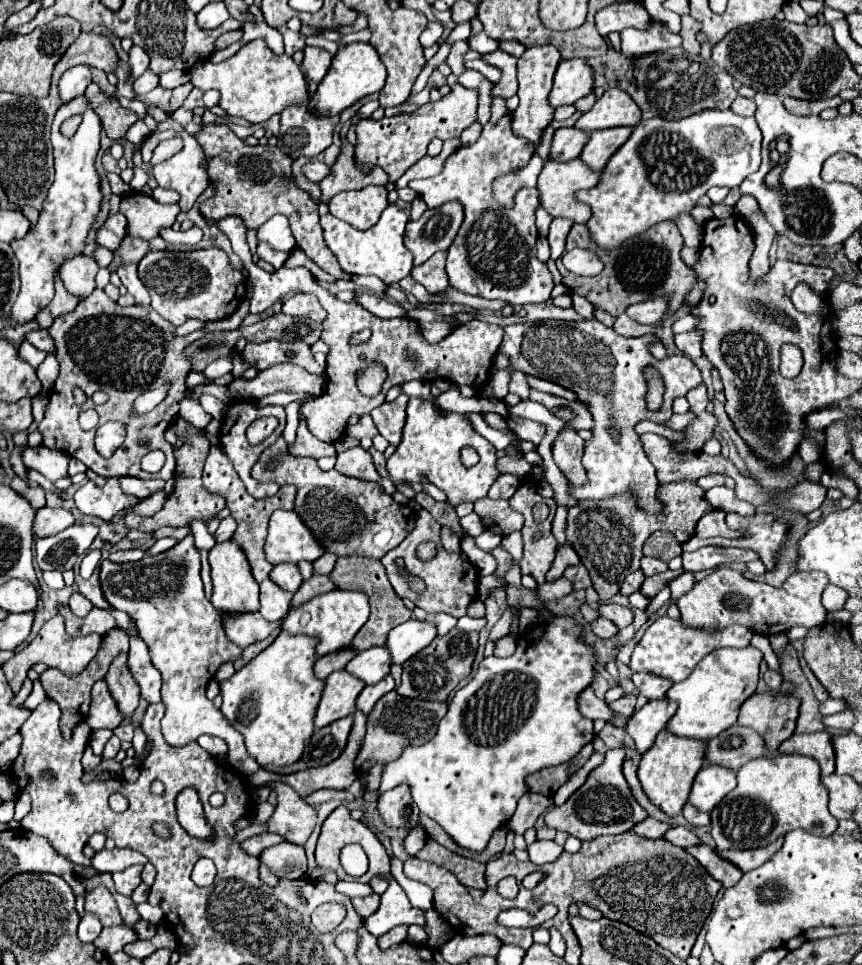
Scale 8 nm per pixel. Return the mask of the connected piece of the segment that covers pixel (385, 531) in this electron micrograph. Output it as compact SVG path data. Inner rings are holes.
M280 436L260 454L251 474L259 482L272 481L278 486L296 486L296 512L314 532L318 542L322 542L326 552L332 552L336 556L356 554L380 560L414 530L416 512L410 506L396 504L378 482L362 482L336 470L324 472L318 468L314 458L291 456L287 446L286 440ZM273 457L277 463L271 467L269 462Z

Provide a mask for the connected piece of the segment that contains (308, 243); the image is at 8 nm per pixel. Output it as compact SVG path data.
M222 124L204 126L196 140L206 154L210 180L212 184L216 184L216 196L200 206L200 212L206 218L222 220L226 216L238 216L246 228L260 228L274 214L284 214L290 220L296 244L310 260L314 260L334 278L352 278L350 274L344 274L344 270L340 270L336 258L332 258L332 252L328 250L328 246L324 246L318 222L318 206L310 200L308 194L294 186L292 178L284 178L284 170L292 170L292 158L288 154L278 150L278 146L248 146L228 126Z

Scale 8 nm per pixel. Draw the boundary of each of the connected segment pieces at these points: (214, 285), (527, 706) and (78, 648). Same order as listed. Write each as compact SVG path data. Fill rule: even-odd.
M216 246L192 252L154 250L140 260L138 274L152 296L152 308L174 326L180 326L190 318L210 322L222 320L234 314L246 298L246 276L236 270L226 252Z
M554 616L548 622L542 622L542 624L536 624L536 626L528 628L528 630L524 630L522 634L516 636L516 652L512 656L508 656L508 658L494 658L492 656L492 658L484 658L480 662L480 668L478 668L476 676L464 688L460 688L454 694L454 698L452 698L452 702L448 706L448 714L442 718L440 726L438 726L438 732L436 732L436 736L430 742L426 742L420 748L408 748L408 750L404 750L404 754L396 762L390 762L390 764L384 766L380 792L386 792L386 790L390 790L390 788L394 788L394 786L398 786L402 782L410 784L412 798L414 798L414 802L416 802L416 806L420 808L422 814L430 816L436 824L440 824L440 828L448 836L452 836L452 840L460 848L466 848L466 850L472 850L472 852L482 852L488 846L488 840L490 840L492 832L496 828L500 828L508 818L512 818L512 814L516 810L518 798L522 794L526 794L524 778L530 776L530 774L534 774L534 772L538 772L538 770L542 770L542 768L550 768L550 766L558 766L558 764L568 762L570 758L574 758L580 752L580 748L584 744L592 742L592 738L594 738L592 720L586 720L580 714L580 710L578 710L578 694L582 690L586 690L594 682L594 672L596 672L594 664L596 664L596 652L594 652L594 648L590 648L584 642L584 630L582 630L582 626L574 618L570 618L570 616Z
M54 616L40 628L40 634L22 652L14 654L2 668L4 668L4 674L6 674L6 680L12 688L12 692L18 694L30 666L34 666L38 662L44 662L49 668L58 668L68 676L80 674L90 664L90 660L96 656L96 652L100 648L100 642L102 642L100 634L88 634L88 636L80 636L80 638L68 636L66 628L64 628L64 618Z

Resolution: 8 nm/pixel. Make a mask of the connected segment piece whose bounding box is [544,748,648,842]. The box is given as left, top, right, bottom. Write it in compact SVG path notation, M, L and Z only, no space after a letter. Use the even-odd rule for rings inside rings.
M620 748L608 750L606 760L592 770L584 786L580 786L560 808L548 810L546 826L554 830L562 830L570 836L580 838L582 842L594 840L598 836L616 836L632 830L638 822L642 822L648 812L636 802L636 798L630 792L630 786L622 774L622 762L626 752Z

